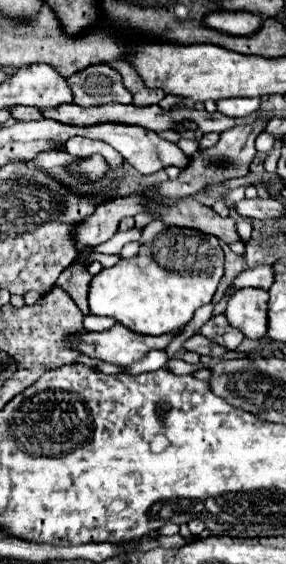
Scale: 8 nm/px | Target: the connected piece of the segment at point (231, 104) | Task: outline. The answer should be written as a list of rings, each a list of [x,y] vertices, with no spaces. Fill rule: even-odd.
[[[228,98],[224,102],[216,102],[218,104],[218,112],[238,118],[238,116],[248,116],[256,110],[256,106],[260,104],[260,98]]]

